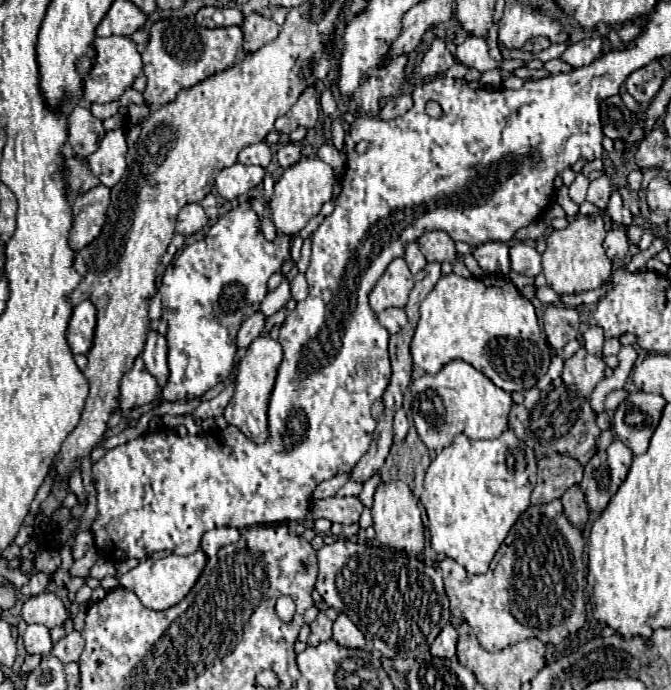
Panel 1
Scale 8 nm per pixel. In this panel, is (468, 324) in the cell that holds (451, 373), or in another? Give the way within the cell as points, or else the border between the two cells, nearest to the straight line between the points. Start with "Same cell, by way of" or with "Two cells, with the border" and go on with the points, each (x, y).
Two cells, with the border (421, 373), (438, 373), (443, 368), (443, 365), (446, 365), (449, 361), (460, 359), (475, 367), (483, 375), (486, 375), (503, 391)

